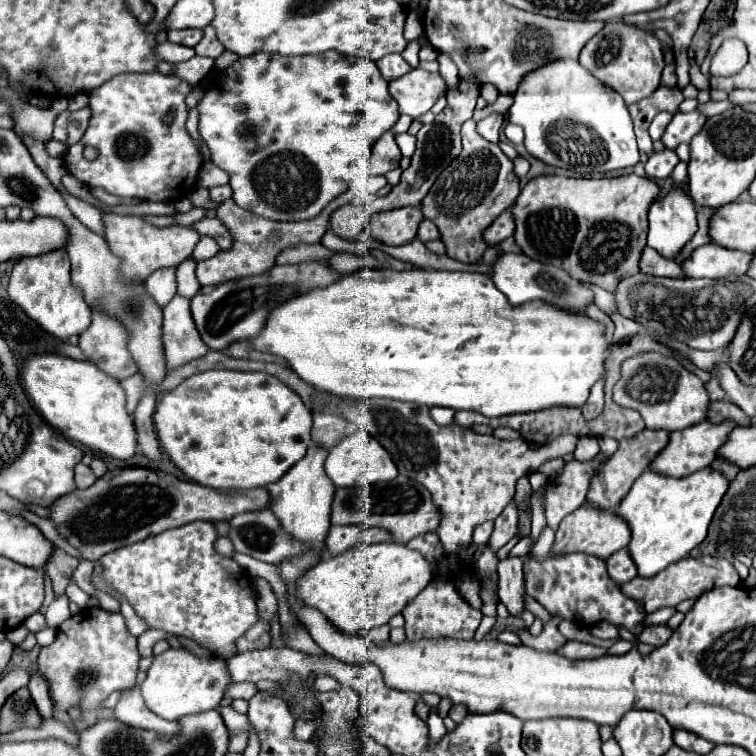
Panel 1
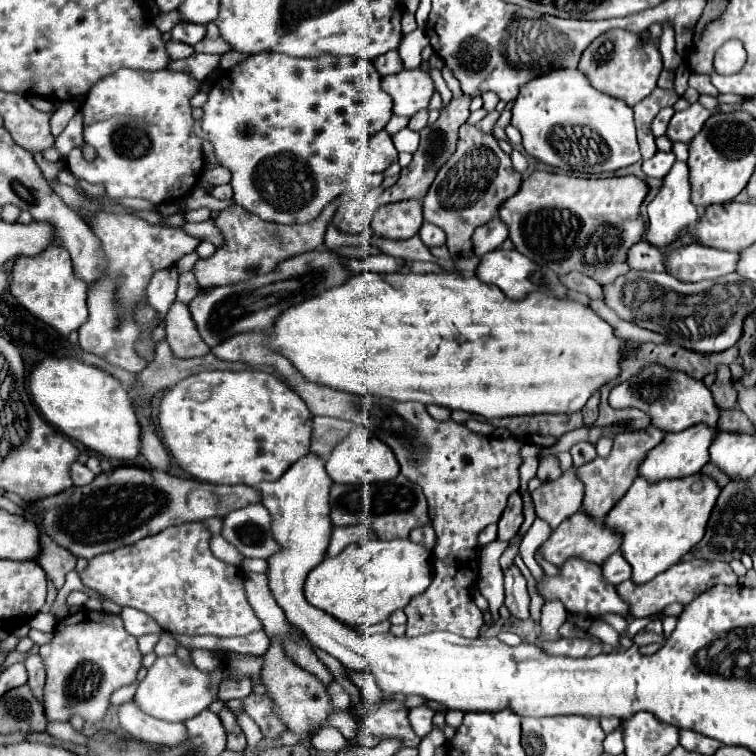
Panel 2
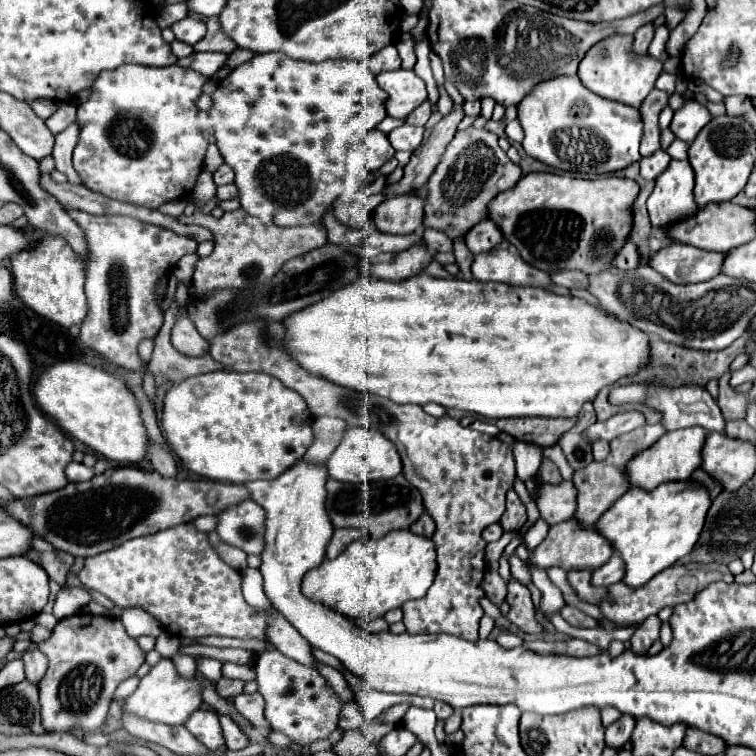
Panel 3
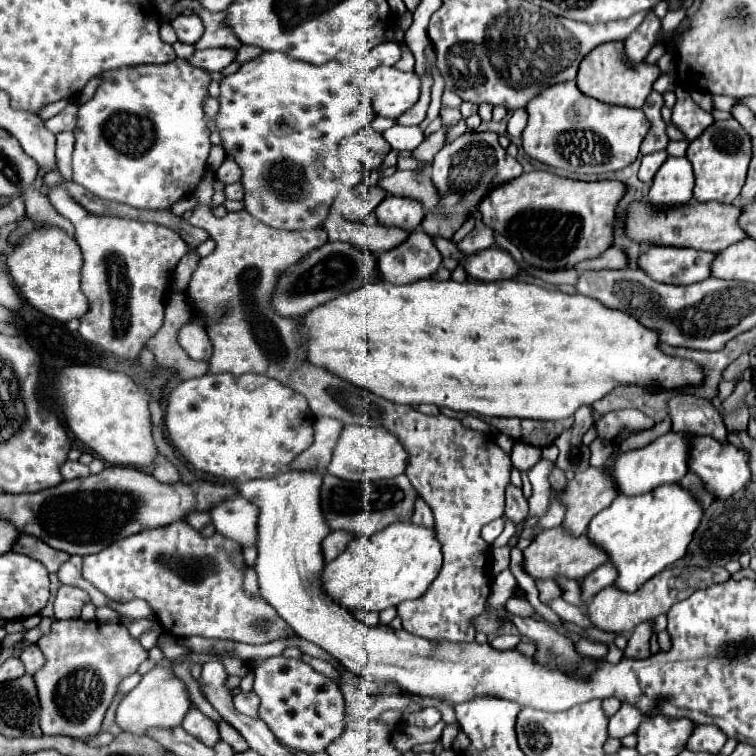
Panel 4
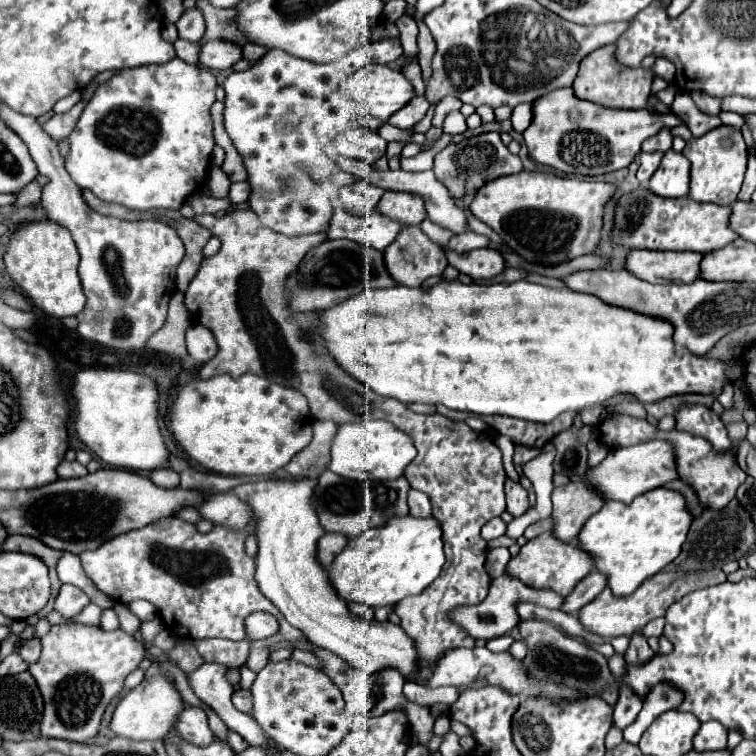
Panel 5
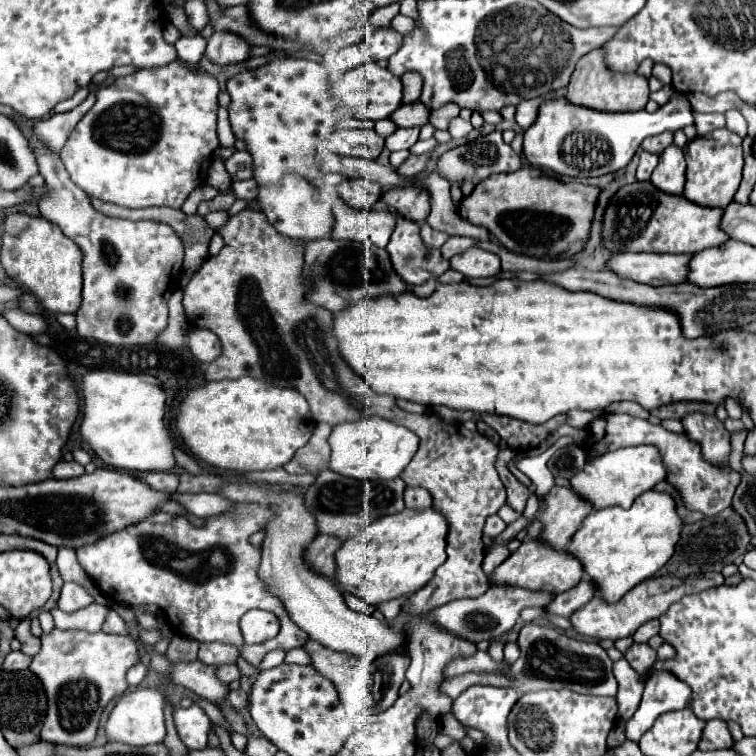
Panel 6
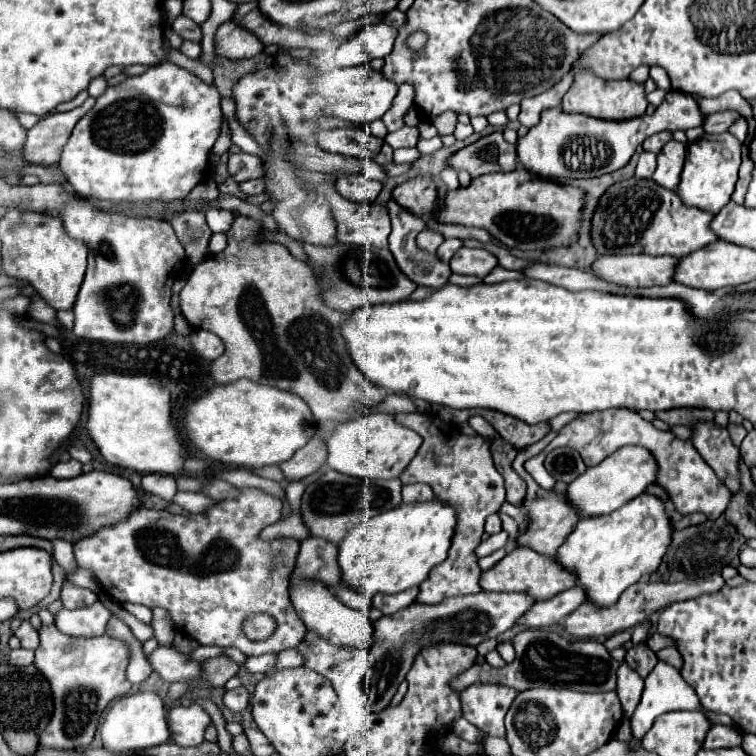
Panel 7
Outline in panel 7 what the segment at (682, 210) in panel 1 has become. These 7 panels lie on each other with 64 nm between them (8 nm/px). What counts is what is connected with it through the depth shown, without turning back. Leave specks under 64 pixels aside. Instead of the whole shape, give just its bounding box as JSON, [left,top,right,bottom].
[652,142,686,190]

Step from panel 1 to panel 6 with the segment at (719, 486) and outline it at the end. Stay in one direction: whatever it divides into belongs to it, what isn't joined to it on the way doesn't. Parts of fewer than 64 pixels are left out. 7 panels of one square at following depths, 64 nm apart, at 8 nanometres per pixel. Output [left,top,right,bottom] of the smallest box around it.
[566,490,684,602]

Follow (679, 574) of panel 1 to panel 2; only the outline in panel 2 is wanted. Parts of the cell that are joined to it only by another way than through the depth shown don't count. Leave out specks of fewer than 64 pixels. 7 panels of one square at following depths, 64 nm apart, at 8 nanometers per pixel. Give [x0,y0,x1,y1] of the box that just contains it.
[616,558,738,618]

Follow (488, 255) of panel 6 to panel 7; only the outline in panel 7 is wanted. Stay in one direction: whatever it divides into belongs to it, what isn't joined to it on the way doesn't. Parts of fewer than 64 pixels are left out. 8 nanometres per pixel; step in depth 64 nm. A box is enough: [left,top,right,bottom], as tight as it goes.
[450,246,498,278]

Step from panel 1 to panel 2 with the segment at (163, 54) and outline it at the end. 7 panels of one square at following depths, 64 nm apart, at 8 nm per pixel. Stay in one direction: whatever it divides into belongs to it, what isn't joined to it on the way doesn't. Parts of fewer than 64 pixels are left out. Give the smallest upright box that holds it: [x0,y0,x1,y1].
[166,42,194,60]

